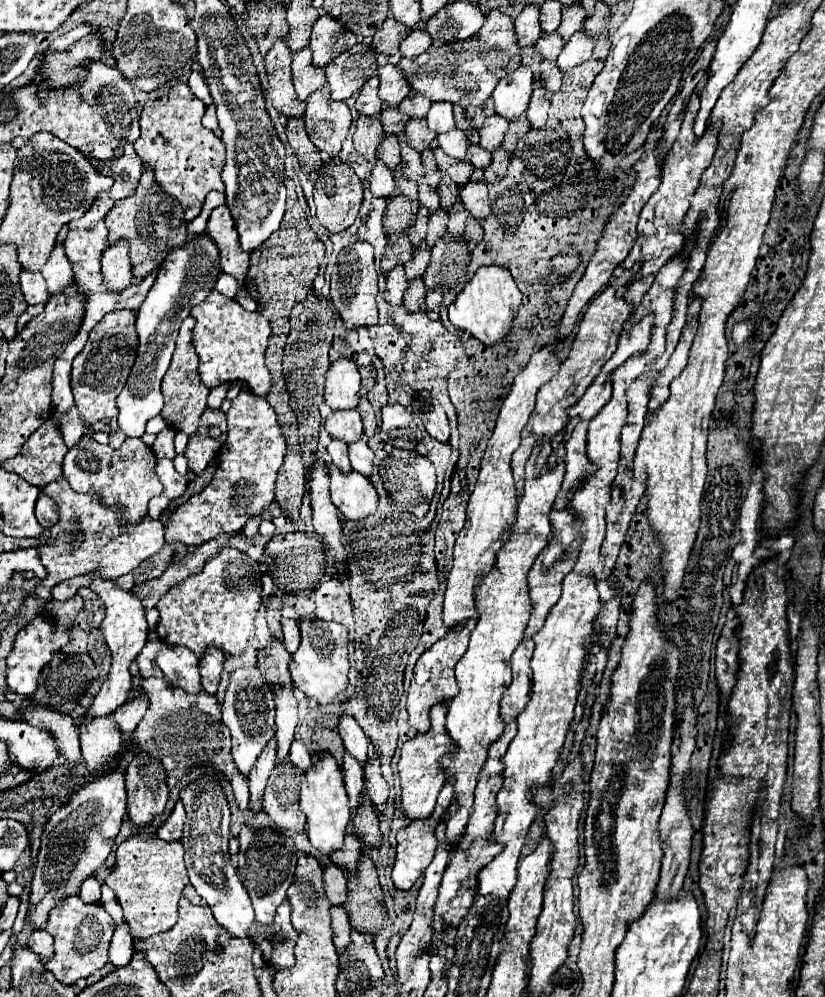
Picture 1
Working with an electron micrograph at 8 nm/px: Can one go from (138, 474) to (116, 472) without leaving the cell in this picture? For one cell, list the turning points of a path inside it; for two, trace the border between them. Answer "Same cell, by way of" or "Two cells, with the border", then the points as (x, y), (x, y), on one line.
Same cell, by way of (121, 481)

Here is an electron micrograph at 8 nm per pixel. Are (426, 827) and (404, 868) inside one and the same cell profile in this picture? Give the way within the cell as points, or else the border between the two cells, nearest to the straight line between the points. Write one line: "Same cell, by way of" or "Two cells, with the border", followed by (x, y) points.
Same cell, by way of (404, 869)

